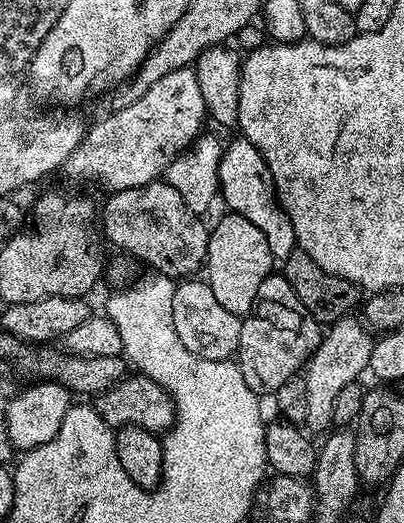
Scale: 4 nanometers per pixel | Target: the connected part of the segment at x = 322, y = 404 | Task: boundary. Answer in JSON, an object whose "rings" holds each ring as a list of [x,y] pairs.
{"rings":[[[353,315],[340,317],[328,326],[324,330],[320,347],[313,352],[303,370],[307,383],[307,419],[304,424],[314,434],[315,432],[324,434],[334,424],[333,412],[339,391],[347,383],[358,380],[361,372],[364,374],[368,370],[375,337],[358,318],[358,322],[355,318]]]}

